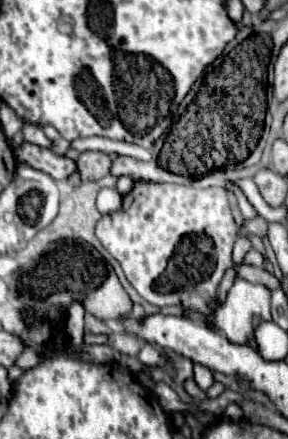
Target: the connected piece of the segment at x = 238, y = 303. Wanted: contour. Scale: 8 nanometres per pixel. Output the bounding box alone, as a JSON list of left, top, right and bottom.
[184,279,270,345]

